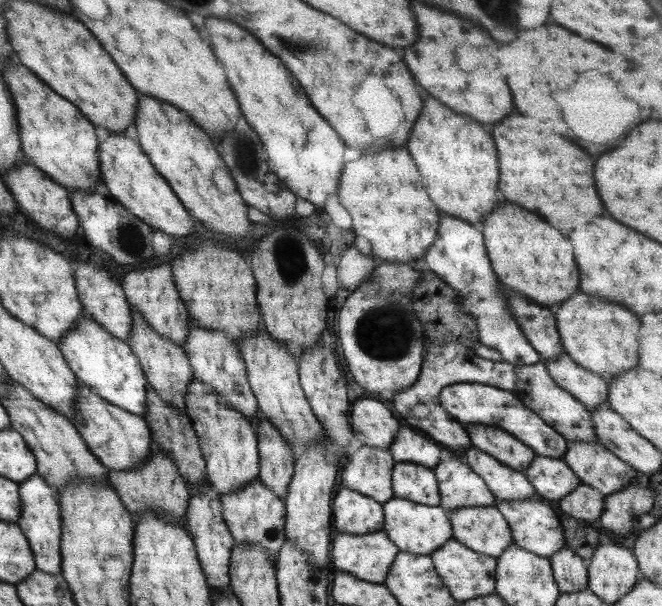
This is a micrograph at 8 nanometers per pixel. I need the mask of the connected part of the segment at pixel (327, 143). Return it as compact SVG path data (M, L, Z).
M207 18L205 32L209 34L213 54L221 62L231 90L237 96L243 118L261 141L269 170L297 198L323 209L327 196L338 191L337 176L343 168L345 150L343 142L313 108L297 79L249 36L249 32L217 18Z

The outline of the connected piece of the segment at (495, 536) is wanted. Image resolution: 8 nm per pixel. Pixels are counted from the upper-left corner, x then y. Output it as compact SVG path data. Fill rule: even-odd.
M494 506L447 511L452 538L472 552L496 559L512 543L508 524Z

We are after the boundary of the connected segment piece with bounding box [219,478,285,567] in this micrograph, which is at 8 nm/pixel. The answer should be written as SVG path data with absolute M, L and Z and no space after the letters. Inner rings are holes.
M259 478L249 482L249 485L219 497L221 515L225 526L232 536L234 546L259 545L275 567L276 558L284 541L284 503L281 503Z

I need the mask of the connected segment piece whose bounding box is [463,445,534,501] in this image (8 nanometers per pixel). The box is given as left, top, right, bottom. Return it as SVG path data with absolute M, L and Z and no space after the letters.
M470 445L464 451L463 462L483 480L497 501L527 501L534 489L524 473L499 464L492 456Z

